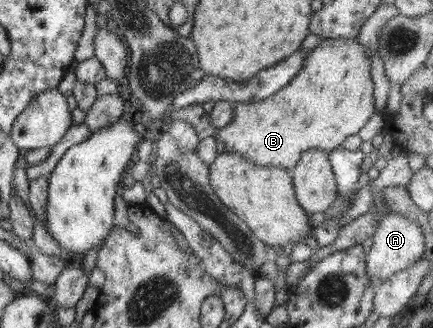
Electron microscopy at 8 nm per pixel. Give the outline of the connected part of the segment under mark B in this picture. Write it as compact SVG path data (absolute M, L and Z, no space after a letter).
M324 38L304 60L302 69L274 95L262 101L234 103L234 119L220 128L216 139L222 150L230 153L240 153L249 162L259 166L284 167L290 171L299 160L301 153L310 149L320 149L331 152L341 148L346 137L356 135L372 113L374 108L374 83L370 76L371 57L367 48L360 45L356 39Z

